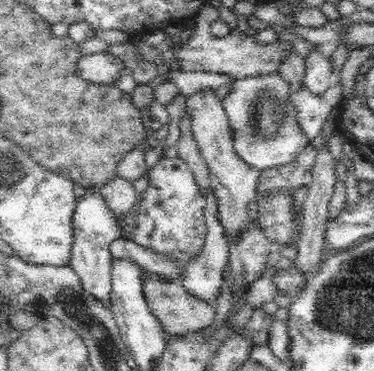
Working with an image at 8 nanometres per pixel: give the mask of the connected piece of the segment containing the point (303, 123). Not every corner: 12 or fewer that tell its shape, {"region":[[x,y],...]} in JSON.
{"region":[[335,76],[320,96],[306,88],[288,100],[298,126],[309,141],[320,136],[324,122],[341,98]]}

